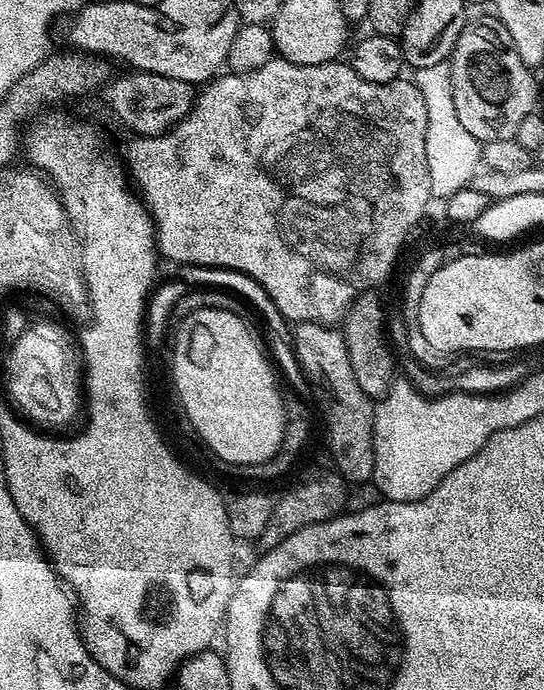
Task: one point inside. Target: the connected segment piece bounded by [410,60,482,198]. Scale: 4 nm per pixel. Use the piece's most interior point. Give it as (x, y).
(452, 154)

